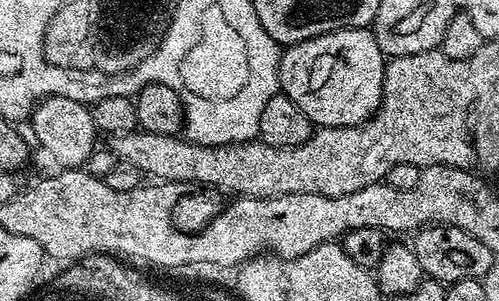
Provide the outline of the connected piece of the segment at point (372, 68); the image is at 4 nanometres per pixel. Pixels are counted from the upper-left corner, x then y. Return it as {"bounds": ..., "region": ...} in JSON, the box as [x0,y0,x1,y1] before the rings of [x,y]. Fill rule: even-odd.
{"bounds":[279,27,386,127],"region":[[[344,27],[341,31],[327,31],[301,43],[283,48],[280,56],[279,90],[310,117],[317,127],[359,127],[375,115],[384,99],[384,64],[386,56],[378,45],[375,34],[362,27]]]}

